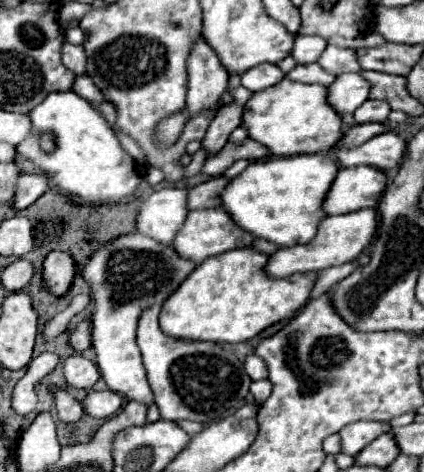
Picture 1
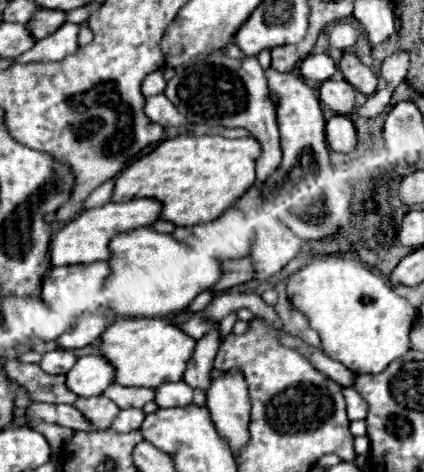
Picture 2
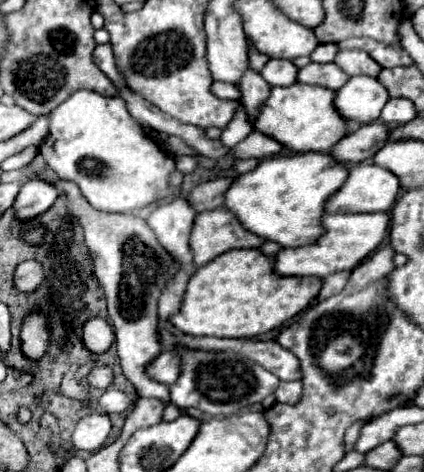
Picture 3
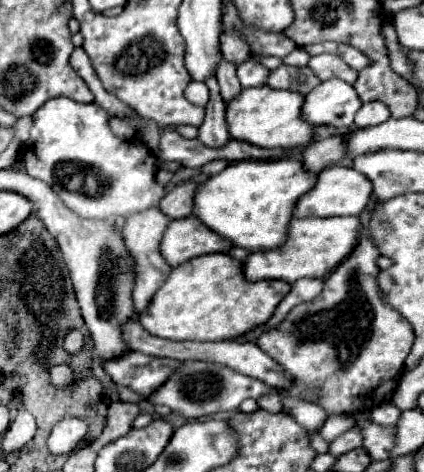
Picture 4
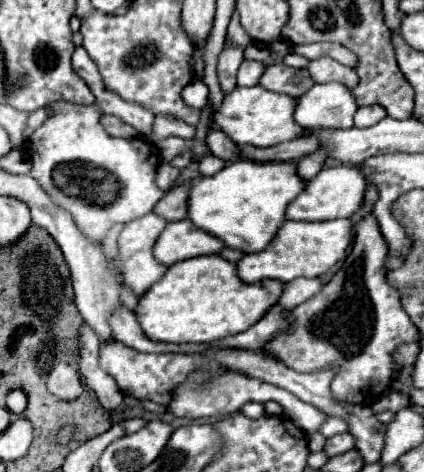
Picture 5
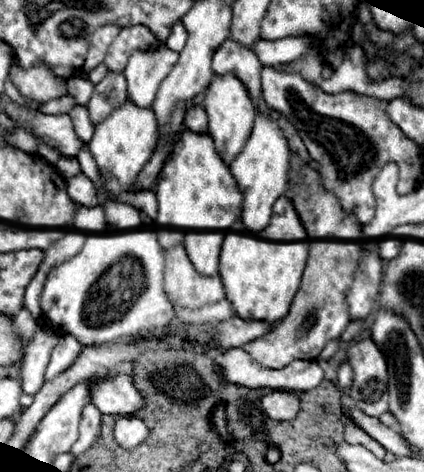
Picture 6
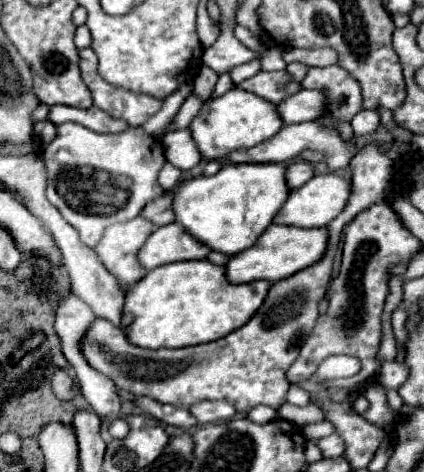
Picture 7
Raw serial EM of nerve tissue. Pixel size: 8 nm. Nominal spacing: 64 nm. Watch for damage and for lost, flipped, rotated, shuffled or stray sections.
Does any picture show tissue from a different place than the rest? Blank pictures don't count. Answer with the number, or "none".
none

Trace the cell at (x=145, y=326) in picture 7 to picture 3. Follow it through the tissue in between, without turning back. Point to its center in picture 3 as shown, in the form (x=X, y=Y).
(x=237, y=296)

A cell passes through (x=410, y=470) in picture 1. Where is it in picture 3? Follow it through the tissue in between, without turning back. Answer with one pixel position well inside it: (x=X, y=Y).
(x=409, y=469)

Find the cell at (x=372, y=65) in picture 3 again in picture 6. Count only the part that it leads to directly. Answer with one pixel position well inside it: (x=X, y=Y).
(x=138, y=37)

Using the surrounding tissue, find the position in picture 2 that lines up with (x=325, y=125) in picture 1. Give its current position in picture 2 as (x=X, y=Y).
(x=106, y=347)

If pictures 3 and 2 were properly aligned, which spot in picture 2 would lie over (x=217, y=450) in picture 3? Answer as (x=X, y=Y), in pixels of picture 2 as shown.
(x=219, y=21)

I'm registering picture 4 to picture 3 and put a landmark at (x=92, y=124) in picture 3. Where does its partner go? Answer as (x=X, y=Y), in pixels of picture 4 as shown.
(x=68, y=128)

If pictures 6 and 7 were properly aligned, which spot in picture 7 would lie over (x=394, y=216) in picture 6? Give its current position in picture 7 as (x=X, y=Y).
(x=310, y=390)

